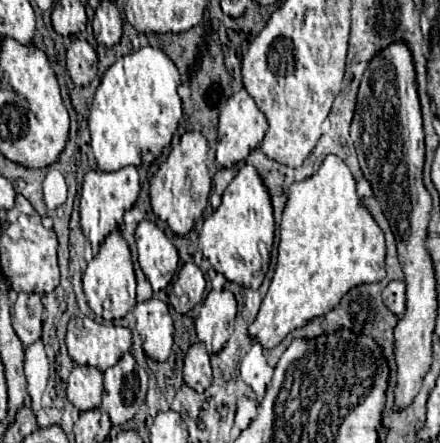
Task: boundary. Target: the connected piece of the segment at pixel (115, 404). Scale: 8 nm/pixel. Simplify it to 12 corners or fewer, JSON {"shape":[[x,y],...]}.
{"shape":[[131,353],[103,373],[101,409],[113,425],[145,401],[147,373]]}

